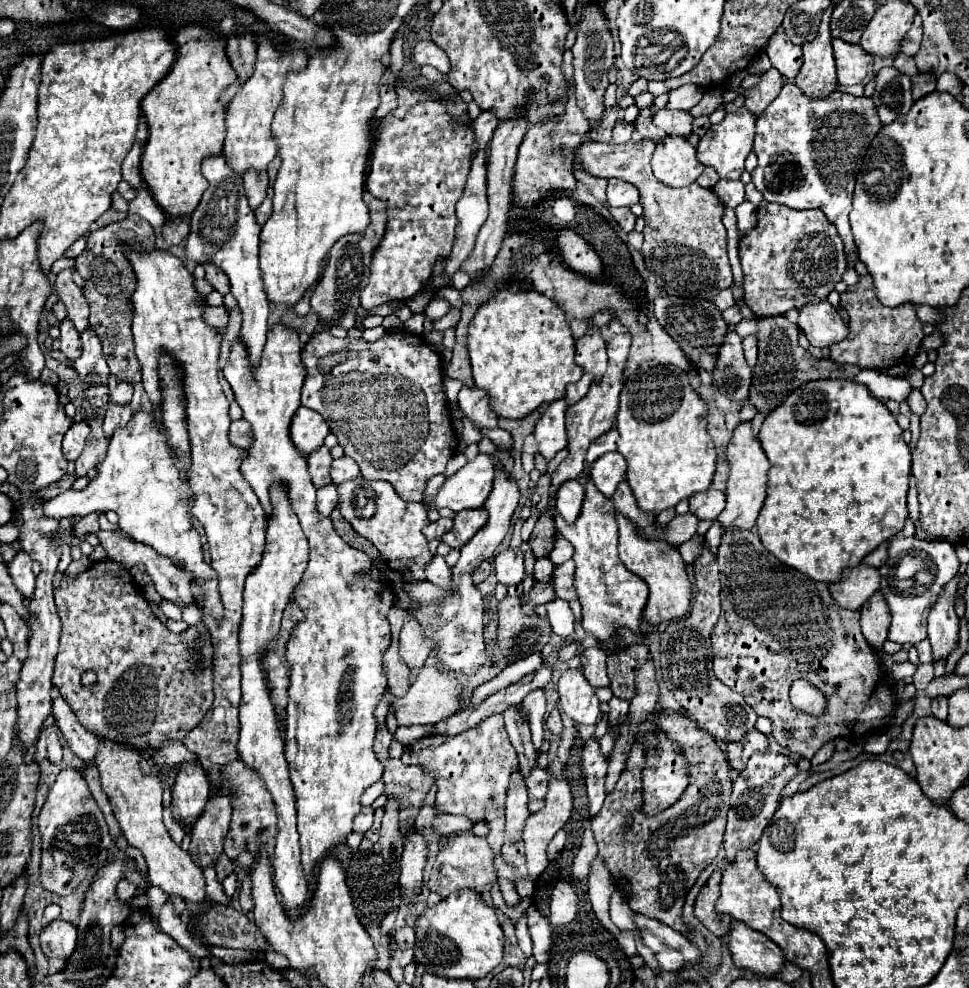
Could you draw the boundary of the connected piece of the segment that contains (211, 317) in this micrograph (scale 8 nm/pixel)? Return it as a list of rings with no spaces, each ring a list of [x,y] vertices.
[[[219,306],[219,308],[205,308],[205,322],[213,328],[219,328],[221,334],[225,334],[225,326],[227,326],[227,308]]]

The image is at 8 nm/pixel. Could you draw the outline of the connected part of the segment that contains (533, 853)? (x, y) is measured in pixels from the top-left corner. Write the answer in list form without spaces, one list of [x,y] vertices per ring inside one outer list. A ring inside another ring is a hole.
[[[549,776],[549,792],[545,796],[545,806],[529,816],[525,822],[525,858],[531,878],[537,878],[547,866],[547,844],[565,826],[571,816],[573,796],[565,776]]]

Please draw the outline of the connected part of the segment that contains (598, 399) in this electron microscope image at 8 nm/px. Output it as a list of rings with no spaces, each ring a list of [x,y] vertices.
[[[613,318],[609,322],[609,330],[613,332],[613,338],[607,342],[607,354],[609,354],[607,372],[603,374],[601,380],[593,380],[585,398],[581,398],[579,402],[575,402],[573,406],[567,408],[567,432],[569,432],[569,446],[567,448],[569,448],[569,456],[551,474],[551,496],[555,496],[557,488],[563,482],[573,480],[573,478],[583,474],[585,452],[587,452],[589,444],[595,438],[599,438],[601,434],[605,434],[607,430],[611,430],[613,424],[615,424],[615,416],[617,416],[617,410],[619,410],[619,392],[623,388],[623,370],[625,370],[625,362],[627,362],[629,346],[631,346],[631,334],[625,330],[625,326],[621,326],[621,322],[617,322],[617,318]]]

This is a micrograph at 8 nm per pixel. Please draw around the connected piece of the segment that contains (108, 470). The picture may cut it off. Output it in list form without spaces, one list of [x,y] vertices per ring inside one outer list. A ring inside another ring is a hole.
[[[169,352],[159,354],[159,378],[161,378],[161,418],[157,420],[153,414],[145,412],[139,408],[129,424],[117,426],[117,430],[111,436],[111,442],[107,446],[103,462],[97,466],[97,478],[89,482],[89,486],[81,492],[77,490],[67,490],[59,494],[57,498],[45,500],[43,502],[43,512],[55,520],[61,518],[73,518],[73,516],[87,516],[91,512],[107,512],[113,510],[119,514],[119,526],[125,530],[131,538],[145,542],[147,546],[153,546],[161,556],[167,558],[179,558],[183,560],[183,570],[191,572],[191,576],[197,580],[197,584],[205,592],[205,604],[199,608],[197,602],[181,608],[183,610],[183,620],[197,624],[205,614],[211,614],[215,618],[223,616],[223,606],[217,590],[217,574],[213,574],[213,568],[205,564],[203,560],[203,544],[201,536],[191,524],[191,502],[193,502],[193,492],[189,490],[187,482],[187,470],[189,470],[189,434],[187,434],[187,420],[185,420],[185,392],[181,386],[181,368],[175,364],[175,358]],[[159,426],[165,430],[161,432]]]

